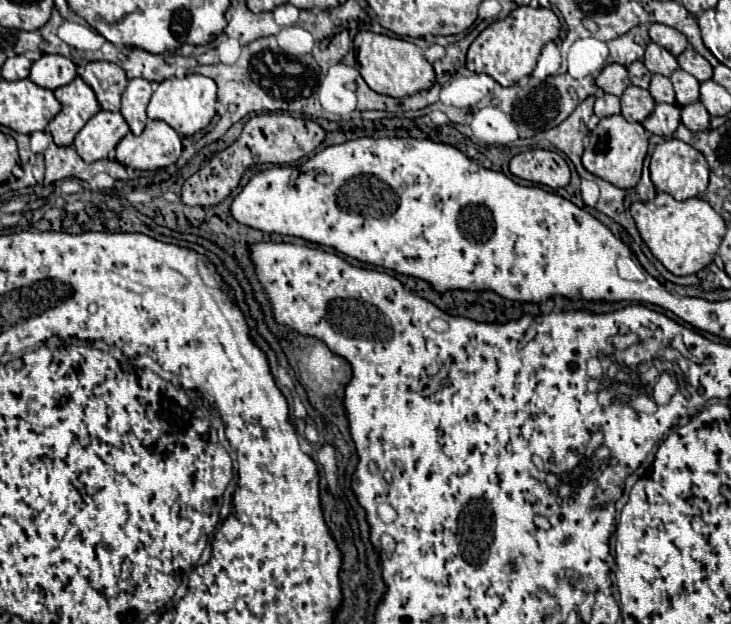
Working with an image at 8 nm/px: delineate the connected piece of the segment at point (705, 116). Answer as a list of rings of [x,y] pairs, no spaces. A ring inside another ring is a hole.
[[[693,102],[681,108],[681,122],[691,130],[691,132],[699,132],[699,130],[707,130],[709,128],[709,112],[705,110],[705,106],[701,102]]]

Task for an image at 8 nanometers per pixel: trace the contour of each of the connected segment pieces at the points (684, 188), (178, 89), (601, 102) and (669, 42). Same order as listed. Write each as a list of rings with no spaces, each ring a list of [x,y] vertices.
[[[669,138],[669,140],[663,140],[661,144],[657,144],[657,148],[651,156],[649,170],[655,188],[671,194],[675,200],[703,196],[703,192],[707,190],[707,184],[709,184],[709,166],[707,166],[707,160],[703,158],[703,154],[677,138]]]
[[[187,74],[183,78],[169,78],[163,80],[157,90],[153,92],[147,116],[151,120],[163,120],[171,128],[175,128],[183,136],[193,136],[195,132],[201,132],[211,118],[215,116],[215,102],[217,102],[217,84],[201,74]]]
[[[603,94],[595,100],[595,114],[599,118],[607,118],[607,116],[613,116],[613,114],[619,114],[621,112],[621,106],[619,106],[619,98],[613,96],[613,94]]]
[[[651,24],[649,26],[649,36],[659,46],[667,48],[673,56],[679,56],[687,48],[687,38],[679,30],[675,30],[671,26],[665,26],[665,24]]]

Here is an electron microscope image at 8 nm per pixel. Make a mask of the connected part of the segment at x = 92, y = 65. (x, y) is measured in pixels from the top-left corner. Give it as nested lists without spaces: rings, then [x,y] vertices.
[[[89,62],[81,74],[83,82],[89,84],[103,110],[119,112],[121,92],[127,86],[125,72],[115,62]]]

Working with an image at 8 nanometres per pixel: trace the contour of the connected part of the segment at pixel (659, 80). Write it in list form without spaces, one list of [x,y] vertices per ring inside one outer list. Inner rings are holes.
[[[655,74],[651,78],[651,86],[649,86],[649,92],[653,96],[655,102],[667,102],[667,104],[673,104],[675,102],[675,92],[673,92],[673,84],[667,76],[663,74]]]

